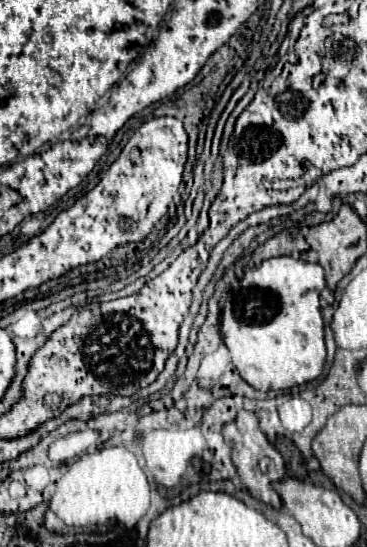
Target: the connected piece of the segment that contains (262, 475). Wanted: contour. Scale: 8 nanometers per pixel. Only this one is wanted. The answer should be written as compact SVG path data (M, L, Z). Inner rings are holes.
M241 410L233 422L223 426L223 436L225 436L225 442L229 442L229 446L233 450L233 454L231 454L233 464L237 468L237 474L239 474L243 486L249 490L249 494L253 498L265 502L265 504L271 504L272 507L279 508L281 498L271 484L275 480L283 480L283 476L286 474L285 462L281 454L269 444L265 434L259 430L257 416L253 412Z

